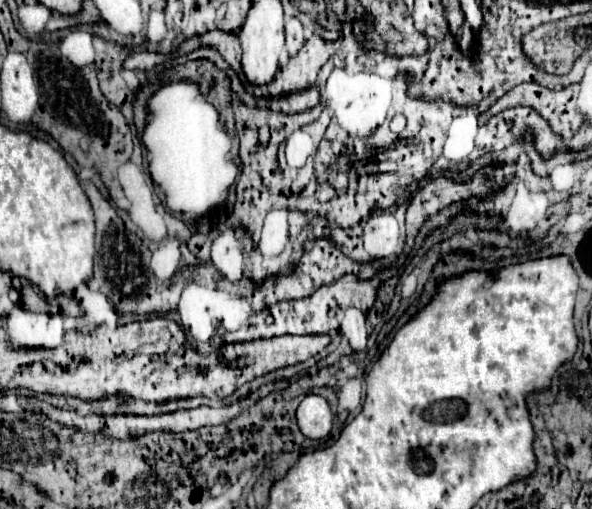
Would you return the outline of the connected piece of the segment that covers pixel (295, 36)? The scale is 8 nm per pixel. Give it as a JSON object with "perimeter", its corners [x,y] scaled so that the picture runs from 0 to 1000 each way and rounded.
{"perimeter":[[[493,33],[490,41],[483,41],[483,92],[486,92],[486,104],[497,108],[517,81],[517,65],[514,65],[514,53],[507,45],[503,33]]]}

